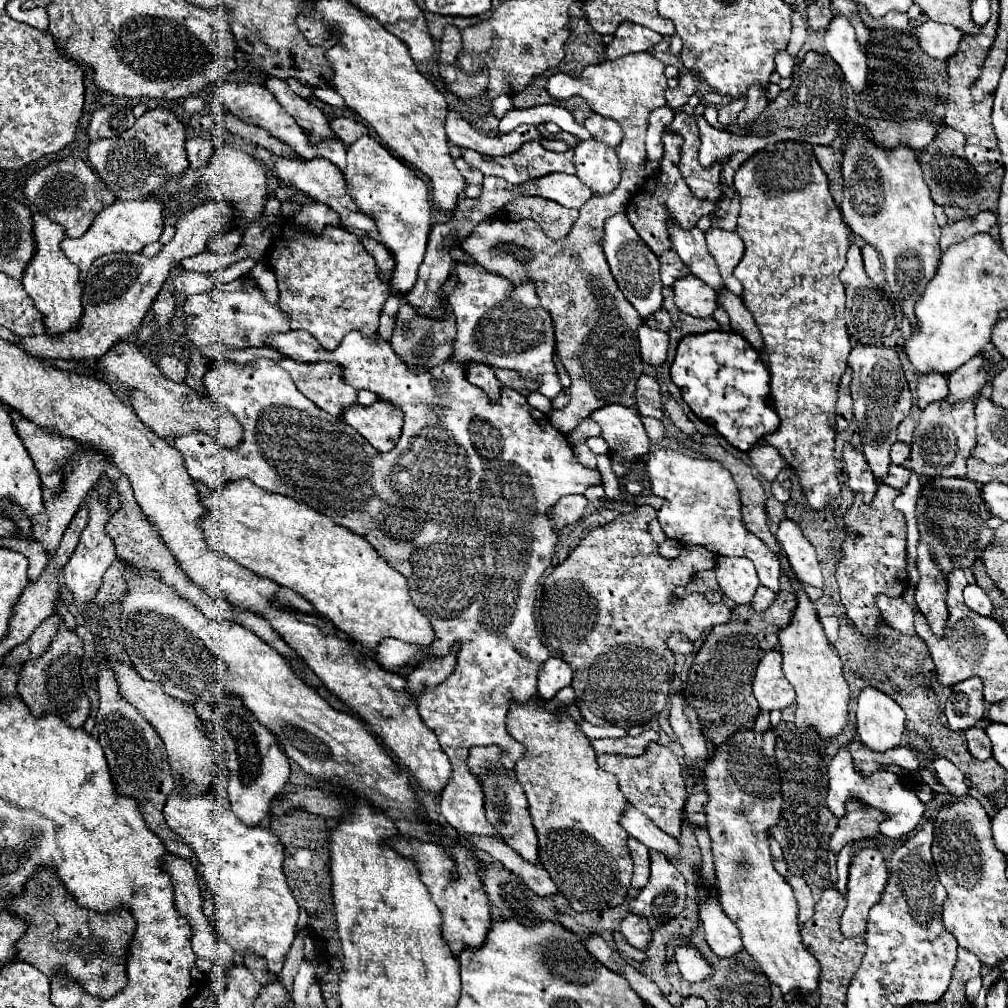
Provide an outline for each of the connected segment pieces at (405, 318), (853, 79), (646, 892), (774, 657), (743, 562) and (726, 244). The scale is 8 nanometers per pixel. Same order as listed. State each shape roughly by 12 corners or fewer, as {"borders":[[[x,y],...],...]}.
{"borders":[[[397,312],[391,346],[411,372],[443,364],[455,342],[455,316]],[[833,16],[825,48],[861,92],[867,62],[847,16]],[[649,854],[649,884],[631,900],[651,930],[681,914],[685,878]],[[769,650],[753,678],[761,710],[795,702],[781,670],[781,654]],[[719,556],[715,564],[723,594],[749,604],[759,586],[747,558]],[[723,228],[705,232],[727,290],[741,296],[733,268],[743,258],[743,240]]]}

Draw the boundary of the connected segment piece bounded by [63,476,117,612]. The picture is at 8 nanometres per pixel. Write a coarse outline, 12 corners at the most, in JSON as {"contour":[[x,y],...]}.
{"contour":[[109,478],[87,496],[89,522],[63,568],[79,612],[117,558],[105,534]]}

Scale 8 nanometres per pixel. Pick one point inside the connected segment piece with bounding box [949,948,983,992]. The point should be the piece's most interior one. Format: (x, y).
(968, 966)

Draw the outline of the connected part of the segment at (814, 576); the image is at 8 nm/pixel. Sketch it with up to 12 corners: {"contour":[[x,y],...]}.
{"contour":[[795,522],[779,524],[777,540],[799,582],[823,588],[815,548]]}

